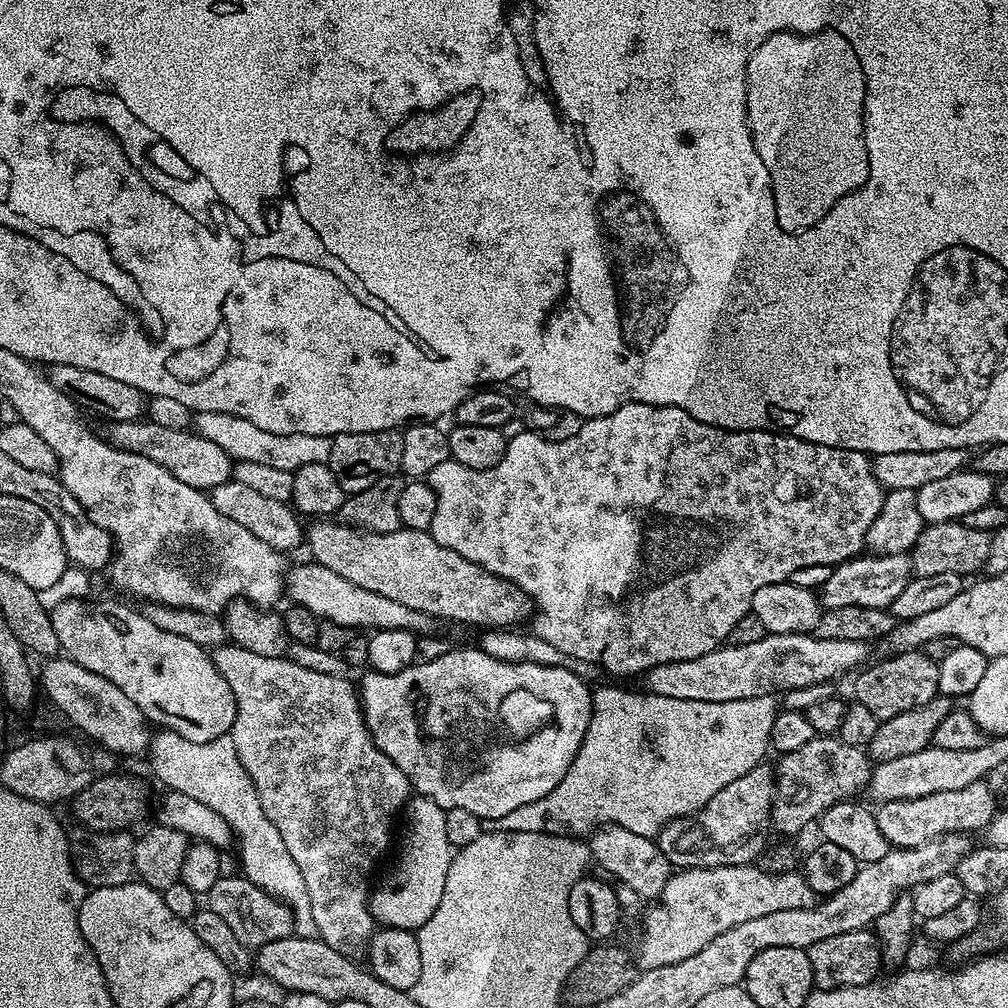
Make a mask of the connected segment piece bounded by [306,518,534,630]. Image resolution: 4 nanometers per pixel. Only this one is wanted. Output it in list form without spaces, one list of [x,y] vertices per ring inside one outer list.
[[[316,518],[309,523],[312,525],[307,525],[306,548],[312,551],[311,559],[326,566],[326,570],[334,570],[334,574],[346,578],[346,582],[362,586],[364,592],[374,590],[374,594],[394,598],[395,602],[402,602],[424,615],[433,618],[441,616],[444,620],[457,620],[460,624],[477,624],[480,630],[516,626],[528,611],[533,611],[531,598],[518,585],[495,576],[490,570],[470,562],[470,558],[462,558],[462,554],[454,554],[454,550],[434,542],[431,531],[419,532],[401,526],[394,533],[374,533],[349,524],[331,522],[328,518]]]

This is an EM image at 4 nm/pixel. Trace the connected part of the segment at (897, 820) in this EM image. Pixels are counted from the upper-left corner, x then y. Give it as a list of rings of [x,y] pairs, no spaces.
[[[981,779],[960,790],[942,790],[925,797],[886,801],[875,809],[878,830],[886,834],[889,845],[898,848],[917,848],[922,842],[944,836],[947,832],[983,833],[998,811],[994,793],[992,784]]]

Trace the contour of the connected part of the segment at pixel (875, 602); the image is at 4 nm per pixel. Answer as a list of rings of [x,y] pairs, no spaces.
[[[861,554],[832,568],[830,578],[818,590],[818,599],[825,609],[842,606],[891,609],[894,598],[902,594],[912,577],[912,562],[907,555]]]

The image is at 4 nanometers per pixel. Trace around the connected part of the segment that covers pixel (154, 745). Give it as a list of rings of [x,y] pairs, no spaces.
[[[160,730],[151,737],[152,772],[165,785],[165,789],[181,792],[202,806],[210,806],[232,827],[235,843],[240,844],[240,856],[244,859],[243,875],[270,895],[277,896],[292,909],[292,926],[295,935],[313,939],[316,936],[314,914],[310,910],[310,894],[306,894],[306,878],[302,878],[282,834],[266,818],[262,810],[258,790],[246,774],[231,739],[221,738],[210,742],[190,742],[176,732]]]

